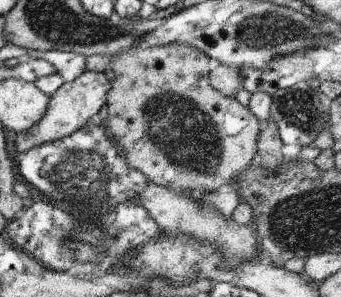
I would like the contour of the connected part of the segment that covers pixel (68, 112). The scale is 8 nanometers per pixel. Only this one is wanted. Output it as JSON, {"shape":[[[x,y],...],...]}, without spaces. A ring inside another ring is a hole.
{"shape":[[[84,71],[80,77],[74,81],[66,81],[51,97],[51,106],[45,118],[38,123],[37,127],[30,131],[30,135],[17,135],[16,150],[18,153],[25,153],[33,150],[34,147],[47,143],[68,138],[70,135],[81,130],[82,127],[90,123],[94,115],[104,110],[108,102],[109,91],[112,83],[106,78],[104,73],[94,73],[94,71]]]}

